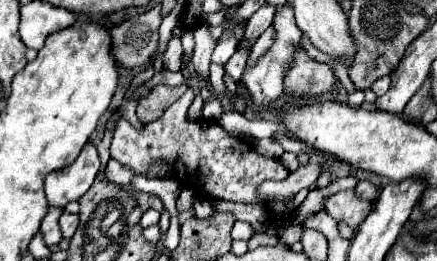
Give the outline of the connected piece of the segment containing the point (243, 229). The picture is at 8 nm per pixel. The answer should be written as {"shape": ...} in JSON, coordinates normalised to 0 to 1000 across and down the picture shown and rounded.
{"shape":[[[542,843],[538,866],[533,866],[533,881],[529,881],[529,904],[533,904],[533,920],[570,920],[579,904],[579,881],[574,881],[570,851]]]}

